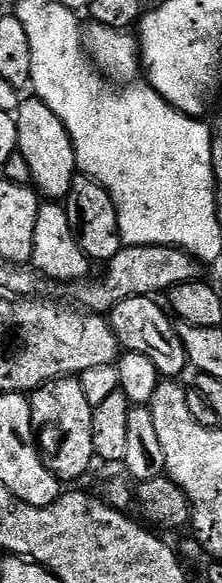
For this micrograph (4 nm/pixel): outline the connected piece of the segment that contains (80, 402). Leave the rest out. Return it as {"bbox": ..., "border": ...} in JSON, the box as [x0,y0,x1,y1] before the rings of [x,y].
{"bbox":[30,376,97,482],"border":[[[61,376],[57,380],[51,380],[42,384],[30,393],[31,401],[31,425],[35,431],[35,442],[39,445],[39,457],[41,462],[61,482],[67,480],[79,480],[91,468],[91,463],[96,463],[97,457],[93,450],[93,414],[95,409],[89,406],[85,398],[85,390],[81,390],[81,382],[78,378]]]}

